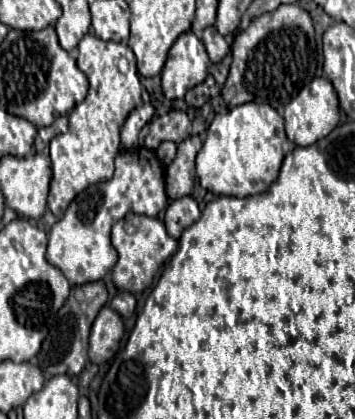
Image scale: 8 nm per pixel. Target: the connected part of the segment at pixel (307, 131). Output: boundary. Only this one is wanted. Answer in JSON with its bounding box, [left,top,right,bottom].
[285,78,339,146]

